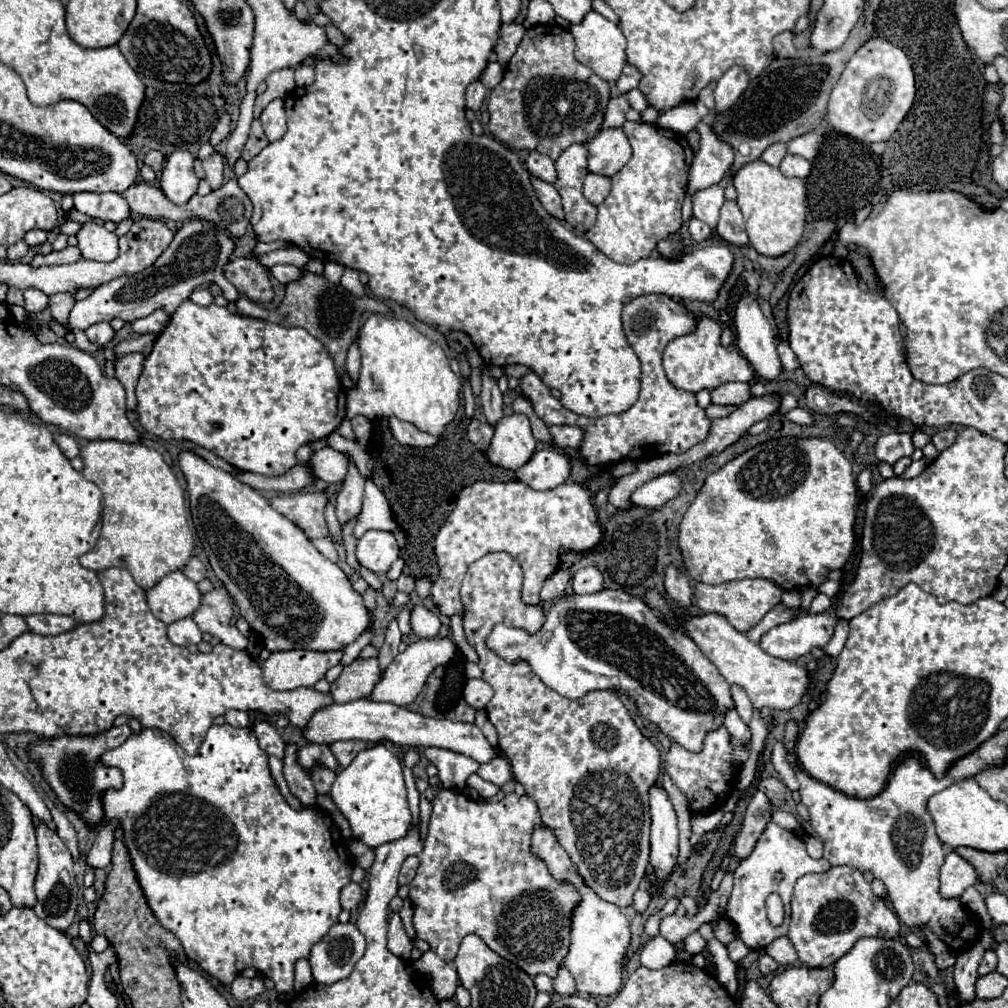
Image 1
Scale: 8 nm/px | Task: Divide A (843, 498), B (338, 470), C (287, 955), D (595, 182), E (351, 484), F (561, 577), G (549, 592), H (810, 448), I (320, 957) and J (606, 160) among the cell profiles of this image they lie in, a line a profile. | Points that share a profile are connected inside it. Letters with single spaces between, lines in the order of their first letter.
A H
B
C
D
E
F G
I
J

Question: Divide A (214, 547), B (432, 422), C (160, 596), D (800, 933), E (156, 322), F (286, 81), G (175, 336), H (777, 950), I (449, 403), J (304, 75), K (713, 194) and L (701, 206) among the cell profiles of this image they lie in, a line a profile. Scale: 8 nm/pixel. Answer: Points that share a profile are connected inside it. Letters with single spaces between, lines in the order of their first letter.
A
B I
C
D
E
F
G
H
J
K L

